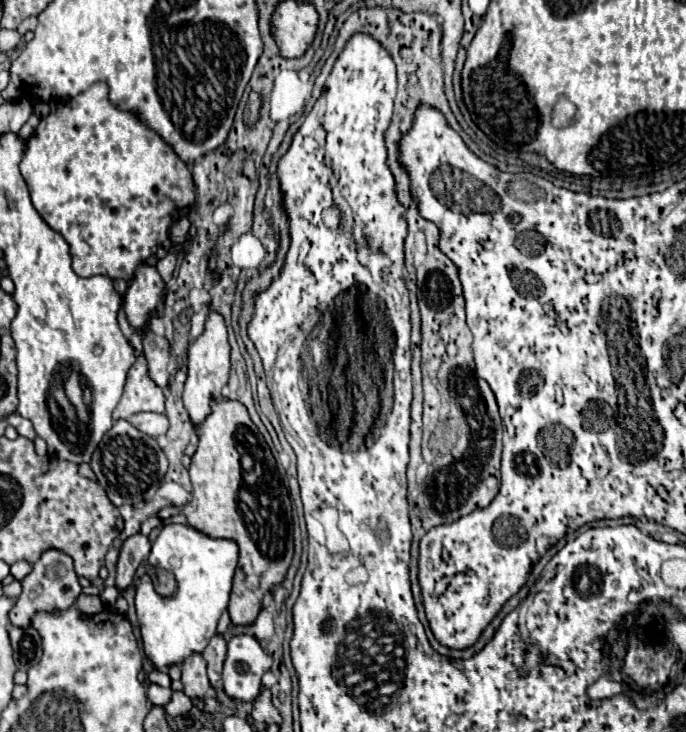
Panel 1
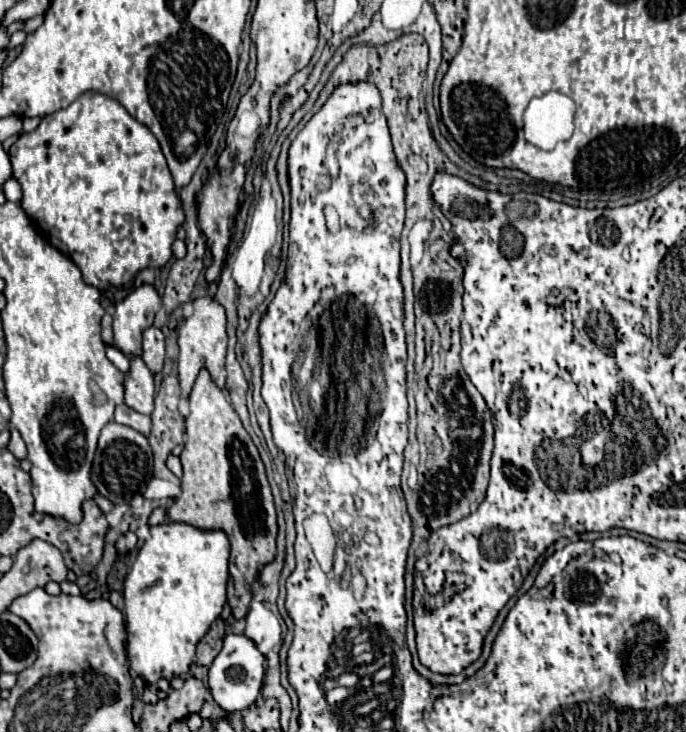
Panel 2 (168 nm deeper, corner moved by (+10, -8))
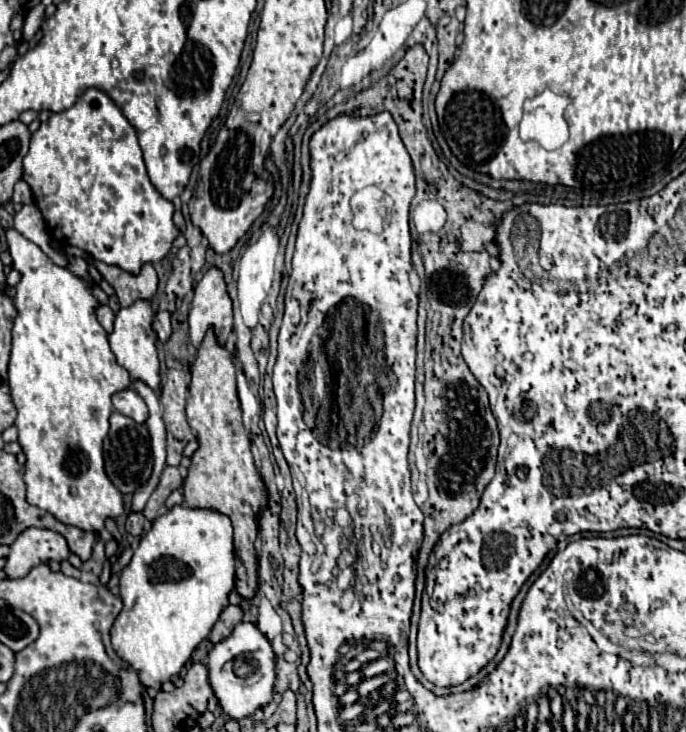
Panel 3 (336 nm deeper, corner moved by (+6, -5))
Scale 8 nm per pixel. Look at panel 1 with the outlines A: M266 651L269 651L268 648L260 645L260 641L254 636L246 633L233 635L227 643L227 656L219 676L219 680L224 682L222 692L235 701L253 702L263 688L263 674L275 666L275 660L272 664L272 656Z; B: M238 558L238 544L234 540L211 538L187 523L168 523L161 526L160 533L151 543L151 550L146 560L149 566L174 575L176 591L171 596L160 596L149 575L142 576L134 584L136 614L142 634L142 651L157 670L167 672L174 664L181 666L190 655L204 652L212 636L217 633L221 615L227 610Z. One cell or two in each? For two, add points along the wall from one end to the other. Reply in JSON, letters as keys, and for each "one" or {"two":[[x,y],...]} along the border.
{"A":"one","B":"one"}

